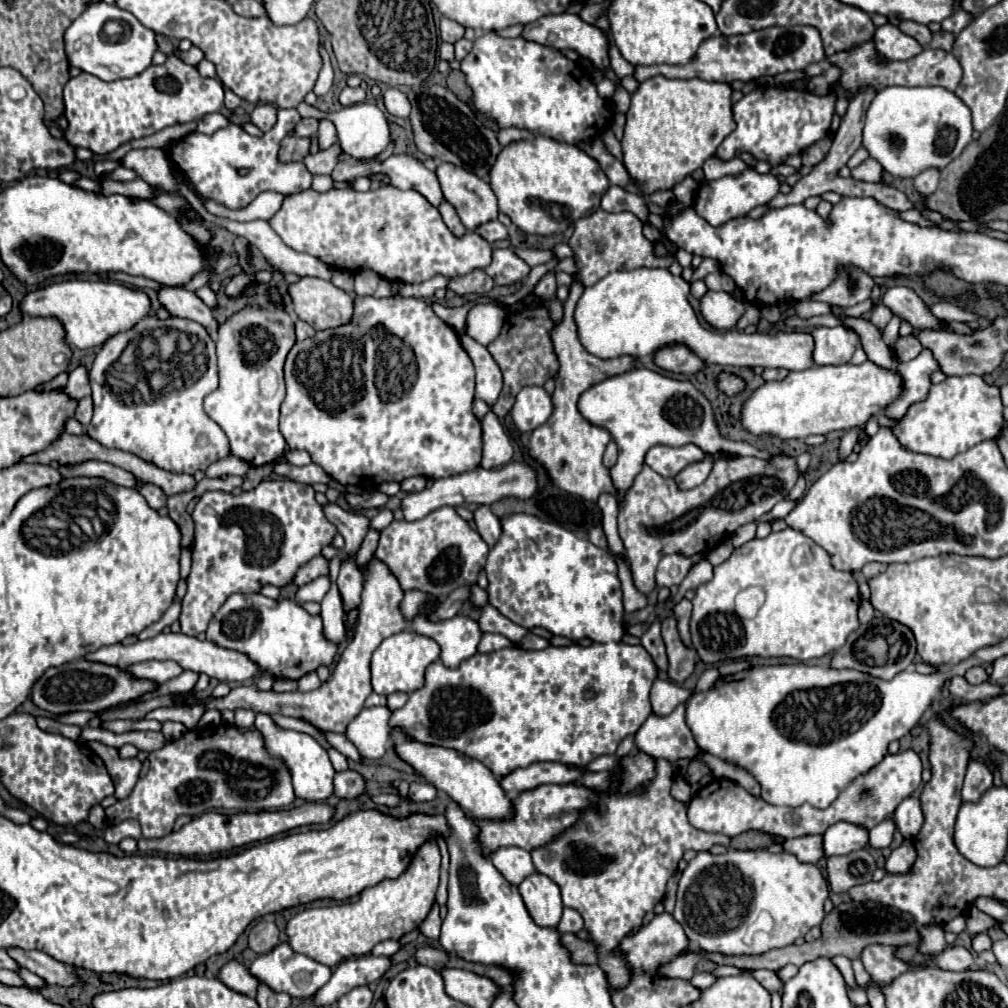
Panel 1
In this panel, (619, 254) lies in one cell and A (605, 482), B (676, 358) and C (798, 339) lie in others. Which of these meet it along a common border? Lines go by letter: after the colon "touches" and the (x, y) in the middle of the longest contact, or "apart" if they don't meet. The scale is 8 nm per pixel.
A: touches (579, 283)
B: apart
C: touches (625, 269)

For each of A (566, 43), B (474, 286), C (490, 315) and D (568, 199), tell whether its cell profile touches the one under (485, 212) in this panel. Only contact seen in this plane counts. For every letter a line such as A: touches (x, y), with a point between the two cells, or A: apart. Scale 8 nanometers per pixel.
A: apart
B: apart
C: apart
D: touches (494, 195)

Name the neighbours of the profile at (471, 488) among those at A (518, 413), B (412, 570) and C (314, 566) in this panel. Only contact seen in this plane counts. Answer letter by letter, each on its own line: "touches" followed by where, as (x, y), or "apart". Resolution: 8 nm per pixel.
A: apart
B: touches (428, 514)
C: apart

